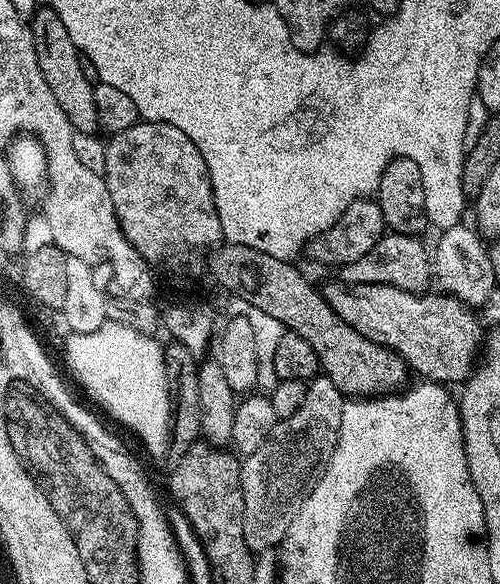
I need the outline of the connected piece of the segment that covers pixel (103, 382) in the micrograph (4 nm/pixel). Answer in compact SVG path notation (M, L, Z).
M107 320L104 322L102 327L98 327L98 331L90 331L89 333L74 333L69 332L67 334L68 338L64 341L64 353L68 356L68 369L70 372L76 376L76 381L113 417L116 421L121 421L126 428L129 429L132 433L137 433L140 436L140 441L144 444L145 454L149 458L152 458L155 453L161 453L165 458L169 456L168 451L168 439L172 432L172 411L174 408L174 397L170 392L170 370L166 367L164 362L164 351L161 345L161 342L156 342L157 339L155 336L140 333L132 325L126 325L122 322L110 321Z

